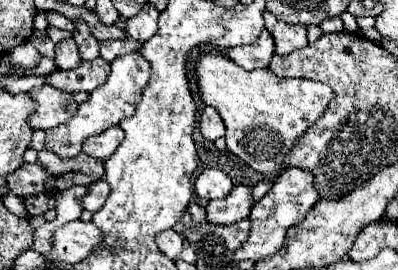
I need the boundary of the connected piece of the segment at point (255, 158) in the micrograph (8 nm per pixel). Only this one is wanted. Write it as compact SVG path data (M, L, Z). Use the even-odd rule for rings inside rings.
M209 50L195 60L195 74L199 98L205 106L213 106L227 126L227 150L265 176L281 172L281 162L289 154L293 140L319 120L335 98L325 82L279 78L269 68L245 70L227 56Z

